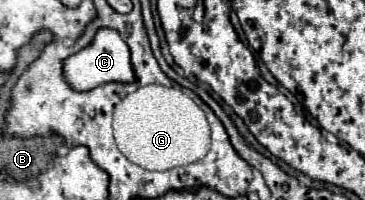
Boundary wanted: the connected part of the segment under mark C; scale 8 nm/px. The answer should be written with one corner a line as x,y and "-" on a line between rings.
101,27
87,47
69,55
63,61
63,77
73,91
91,91
105,83
133,83
133,81
137,81
135,69
131,65
129,45
111,27

